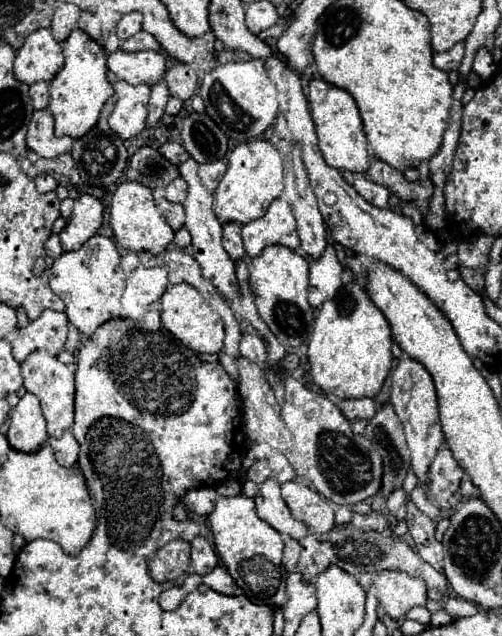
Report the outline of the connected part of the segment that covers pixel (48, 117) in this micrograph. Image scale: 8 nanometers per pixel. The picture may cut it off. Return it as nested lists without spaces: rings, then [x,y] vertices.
[[[37,110],[29,122],[27,146],[43,158],[55,158],[59,154],[71,152],[73,138],[55,136],[53,114],[49,110]]]

